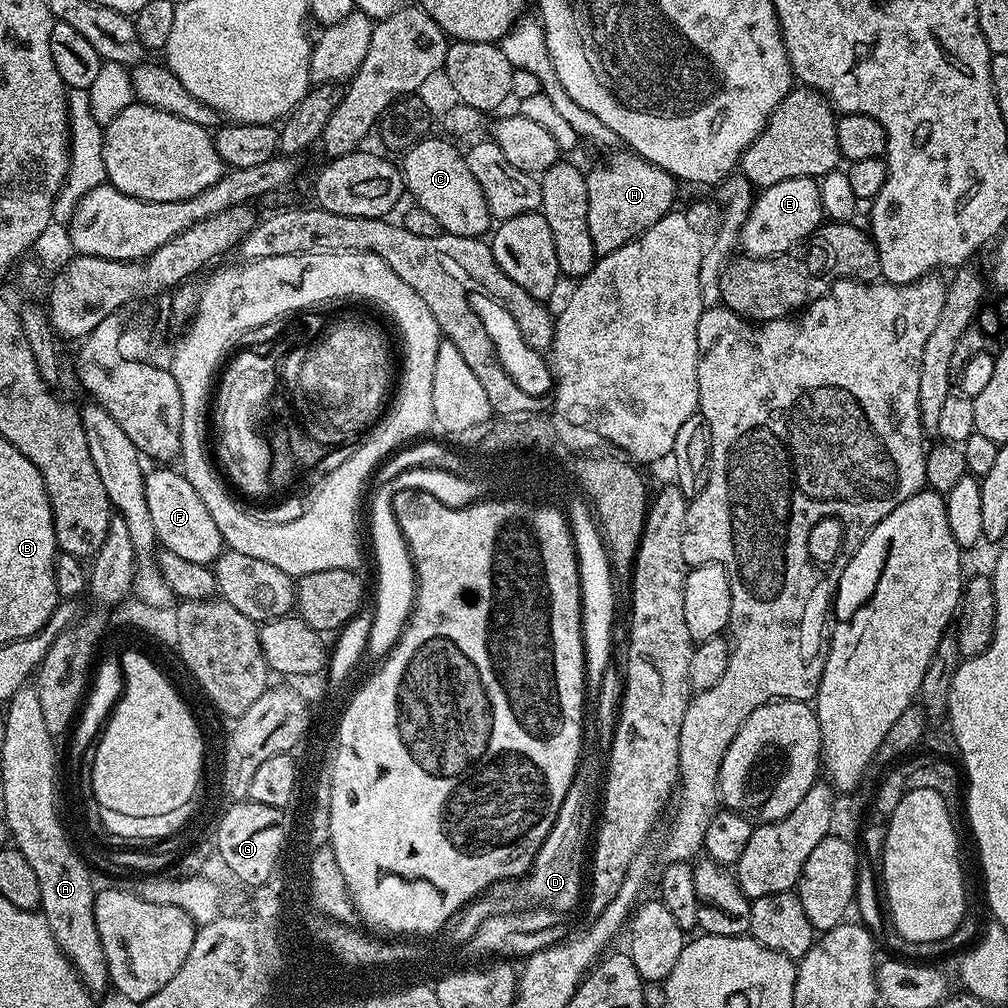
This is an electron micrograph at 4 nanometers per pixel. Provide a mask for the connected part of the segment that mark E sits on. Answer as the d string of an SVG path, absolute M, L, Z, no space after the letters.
M811 176L786 178L786 182L774 182L774 186L759 189L748 218L740 228L738 244L741 249L744 247L743 255L753 260L781 256L809 239L824 219L819 183Z

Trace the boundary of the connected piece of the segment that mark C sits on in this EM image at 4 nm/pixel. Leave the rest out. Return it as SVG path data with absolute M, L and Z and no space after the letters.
M439 139L423 140L403 153L402 171L407 195L416 199L413 200L415 207L430 210L430 215L447 235L483 237L494 224L486 206L486 194L482 194L482 186L478 186L474 174L470 174L465 153L459 152L451 139Z

